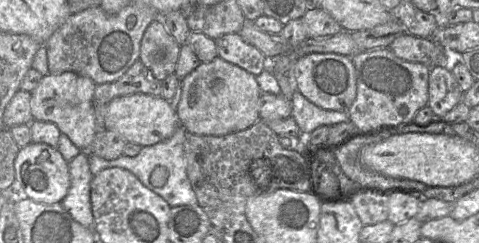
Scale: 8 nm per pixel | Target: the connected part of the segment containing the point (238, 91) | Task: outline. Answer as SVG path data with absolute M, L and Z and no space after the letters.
M219 56L210 62L200 63L181 81L182 94L181 99L176 107L176 114L180 125L182 125L186 131L192 134L224 136L243 131L260 120L259 109L260 96L262 92L256 81L256 76L237 65L225 61Z

